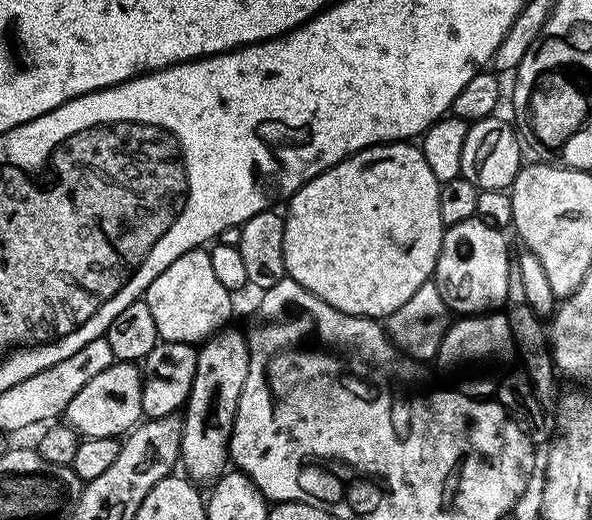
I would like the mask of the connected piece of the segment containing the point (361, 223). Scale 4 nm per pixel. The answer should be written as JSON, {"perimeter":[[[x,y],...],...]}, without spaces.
{"perimeter":[[[385,143],[383,145],[371,145],[368,149],[359,149],[350,157],[332,165],[329,169],[321,169],[320,174],[311,177],[308,182],[296,190],[287,202],[288,213],[284,217],[284,268],[287,276],[296,281],[306,291],[318,295],[330,307],[342,311],[346,315],[355,317],[370,317],[373,319],[387,319],[422,283],[426,283],[435,274],[438,255],[442,247],[444,230],[446,226],[442,223],[442,215],[438,211],[438,195],[440,194],[441,181],[434,179],[434,171],[426,164],[419,147],[412,143]]]}

